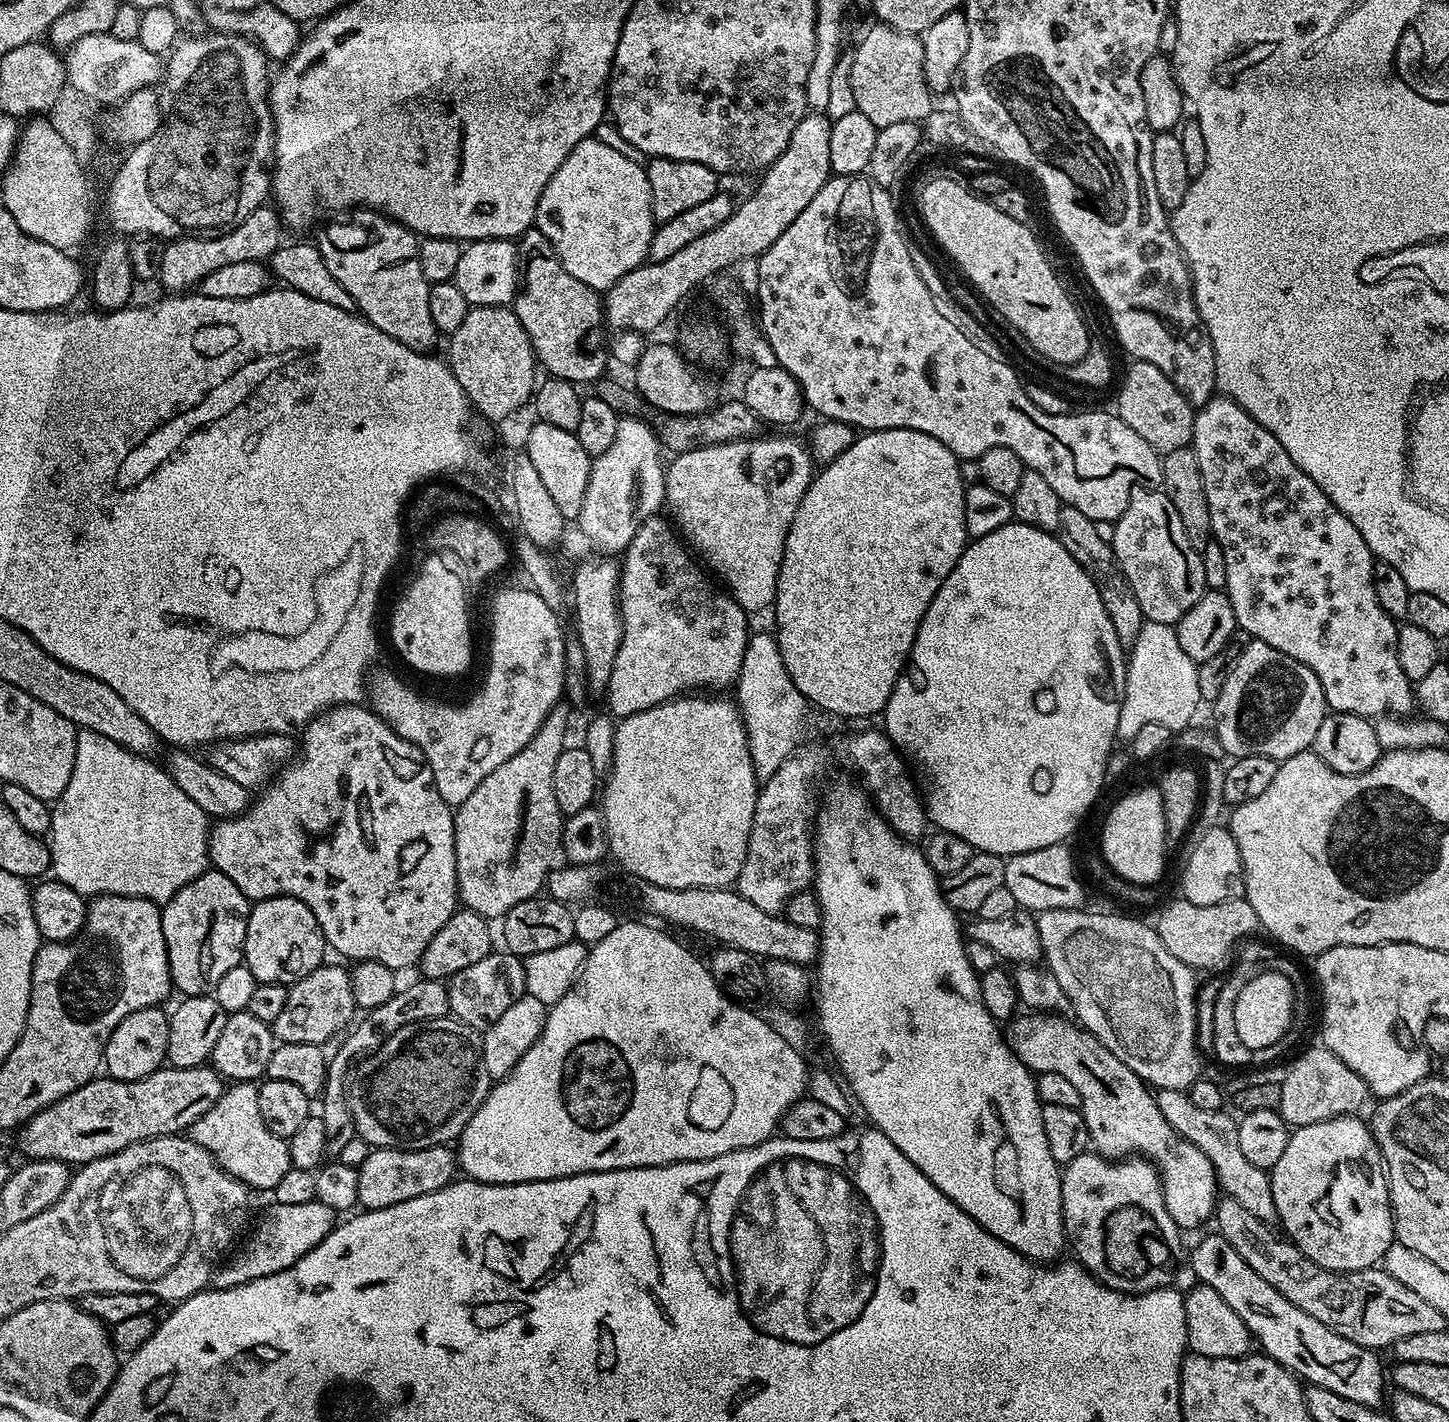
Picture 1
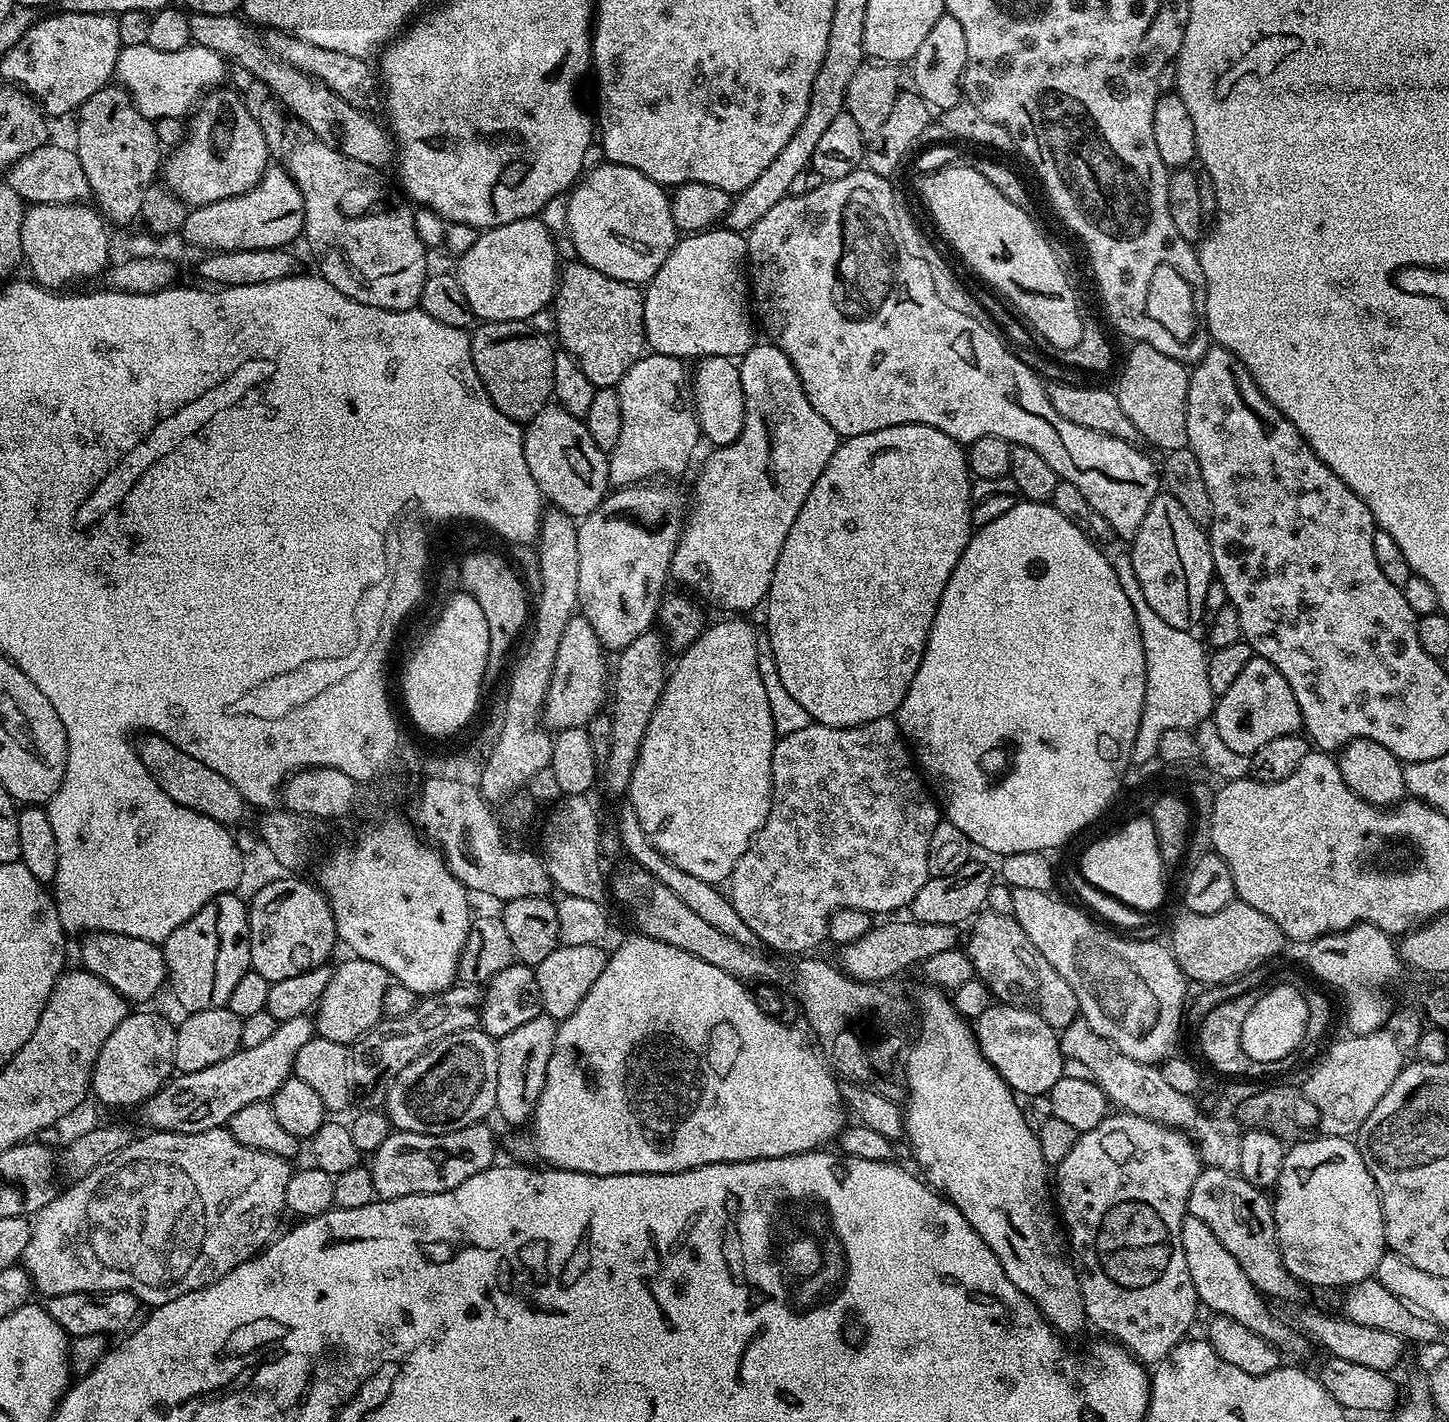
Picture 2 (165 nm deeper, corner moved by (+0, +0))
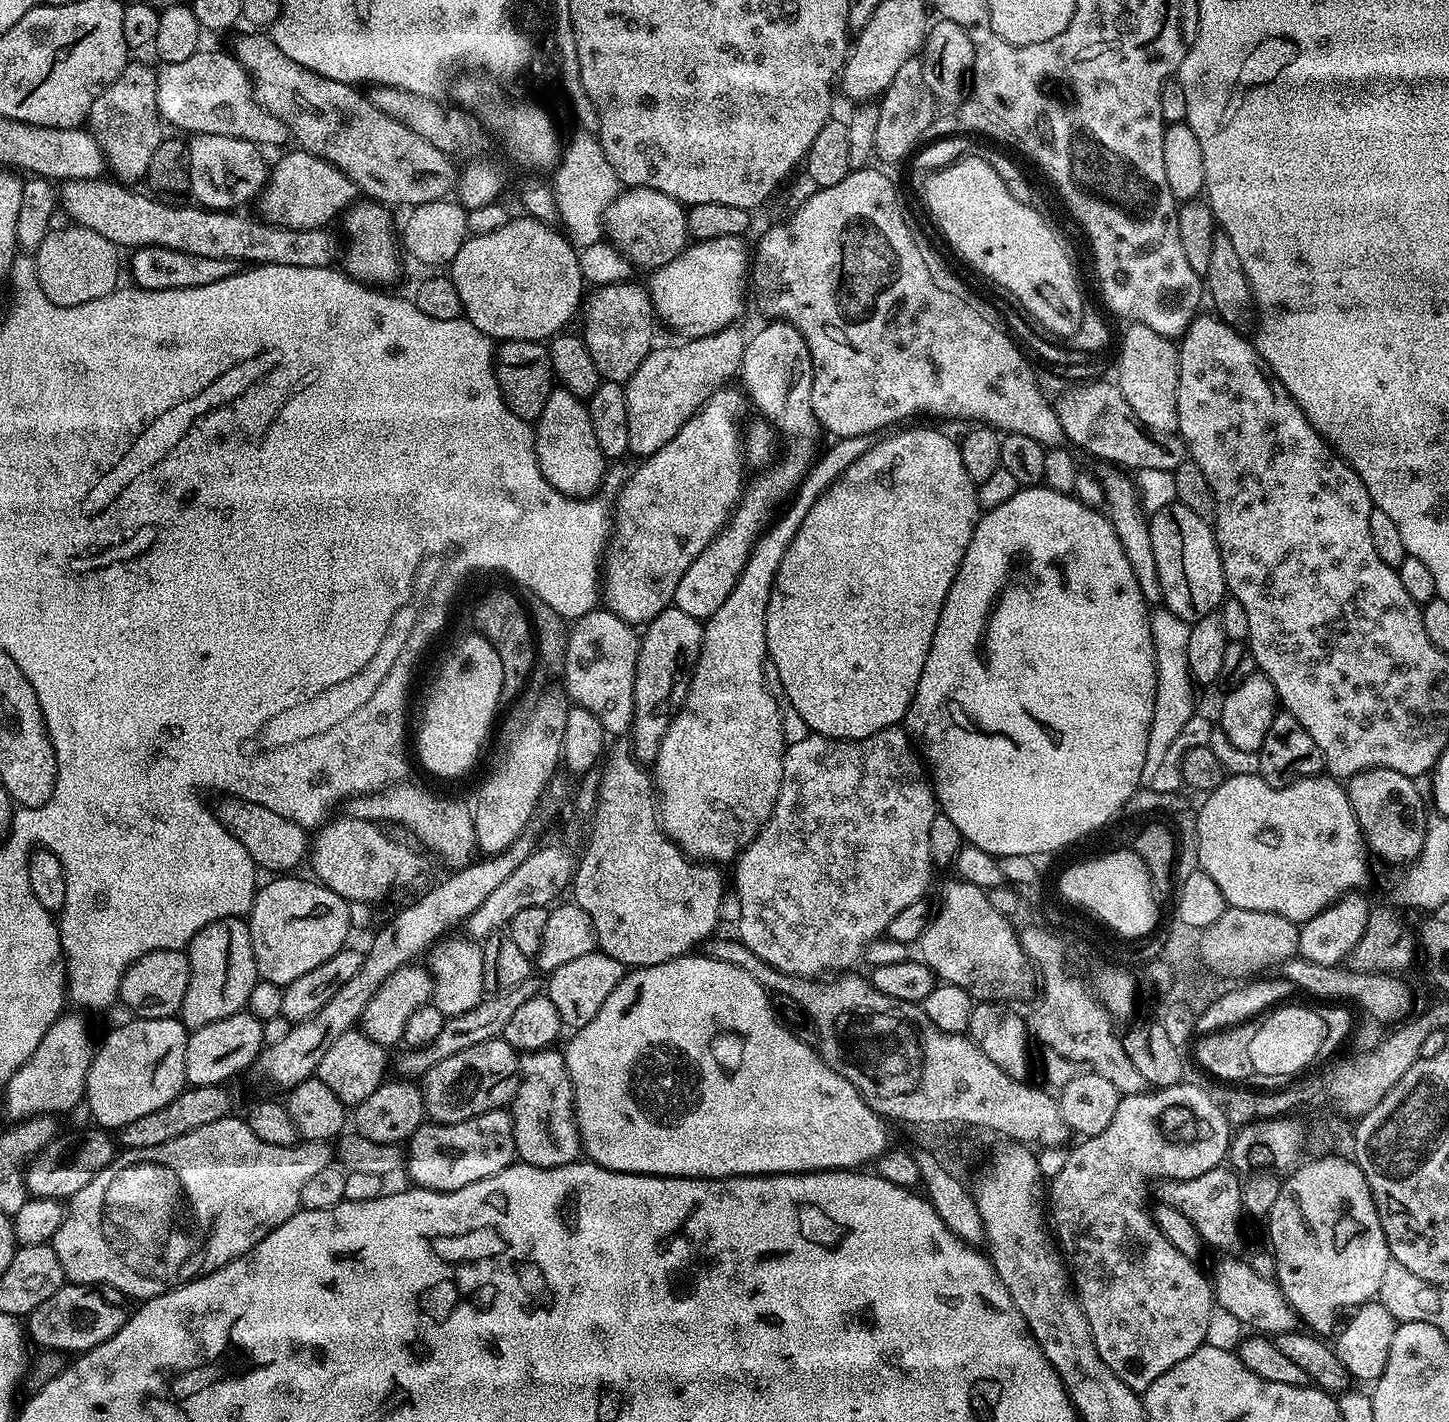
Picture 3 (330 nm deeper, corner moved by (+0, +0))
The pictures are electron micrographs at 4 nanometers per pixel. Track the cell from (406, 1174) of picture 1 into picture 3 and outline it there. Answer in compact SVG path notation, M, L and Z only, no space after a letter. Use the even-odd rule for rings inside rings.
M495 1108L486 1114L478 1114L469 1120L453 1124L425 1122L415 1134L406 1141L406 1173L417 1188L429 1188L431 1192L453 1192L462 1190L482 1178L490 1178L506 1170L517 1159L514 1142L514 1126L511 1111Z

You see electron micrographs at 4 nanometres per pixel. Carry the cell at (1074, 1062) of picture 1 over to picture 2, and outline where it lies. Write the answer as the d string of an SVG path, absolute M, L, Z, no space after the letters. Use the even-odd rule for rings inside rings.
M994 1002L974 1021L974 1031L984 1057L991 1062L994 1070L998 1070L1012 1091L1021 1097L1043 1097L1054 1082L1065 1075L1066 1059L1060 1048L1057 1029L1048 1025L1036 1012Z

